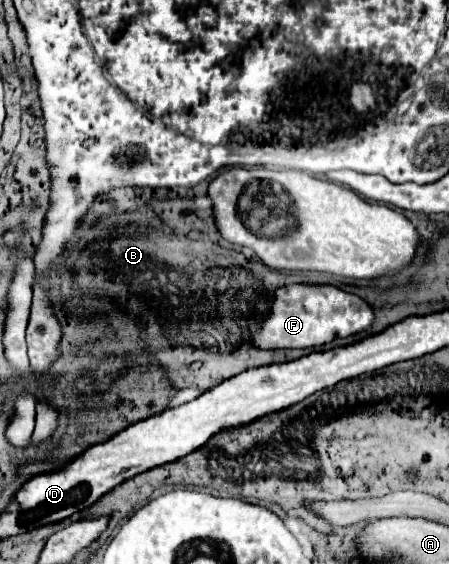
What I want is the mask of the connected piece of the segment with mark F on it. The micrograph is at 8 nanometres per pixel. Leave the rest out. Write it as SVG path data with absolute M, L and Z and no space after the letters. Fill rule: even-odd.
M292 284L274 292L274 304L264 316L262 330L250 336L254 348L286 350L286 348L314 348L332 342L334 338L348 338L368 330L374 324L376 312L362 298L342 292L328 284Z

